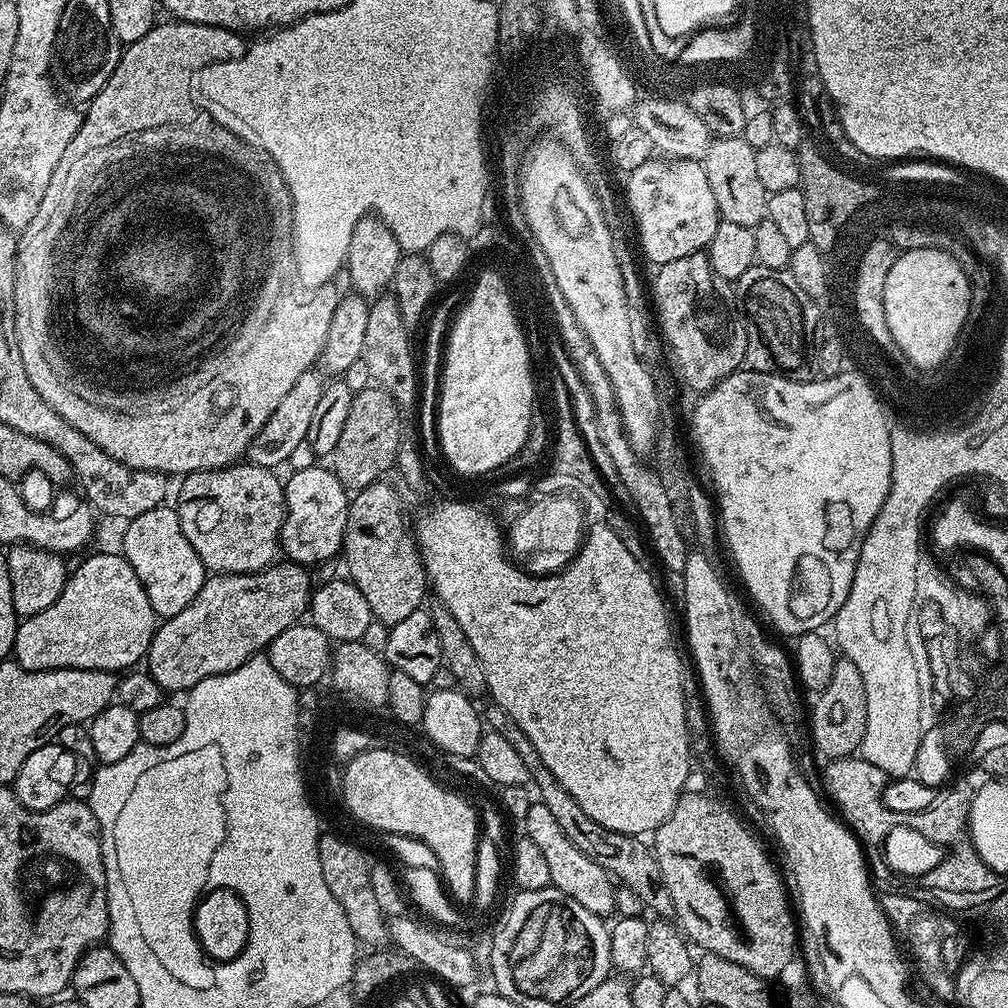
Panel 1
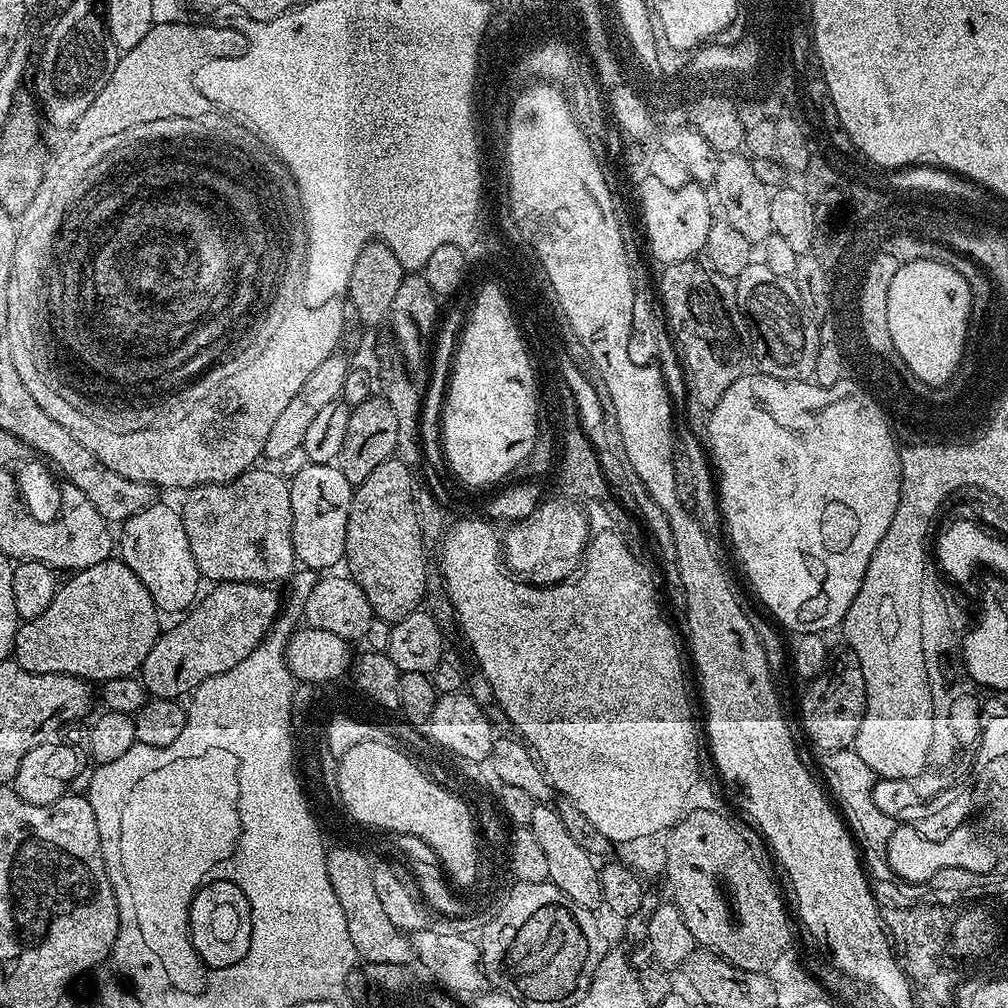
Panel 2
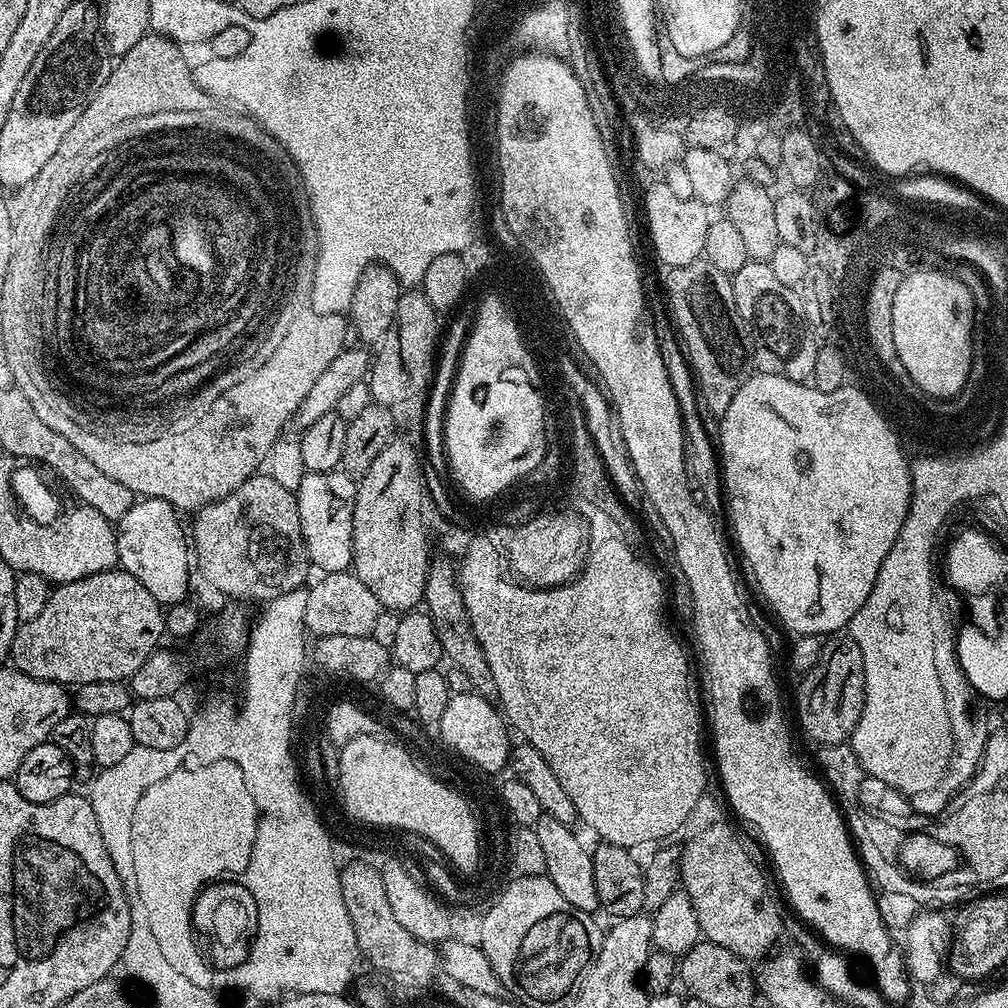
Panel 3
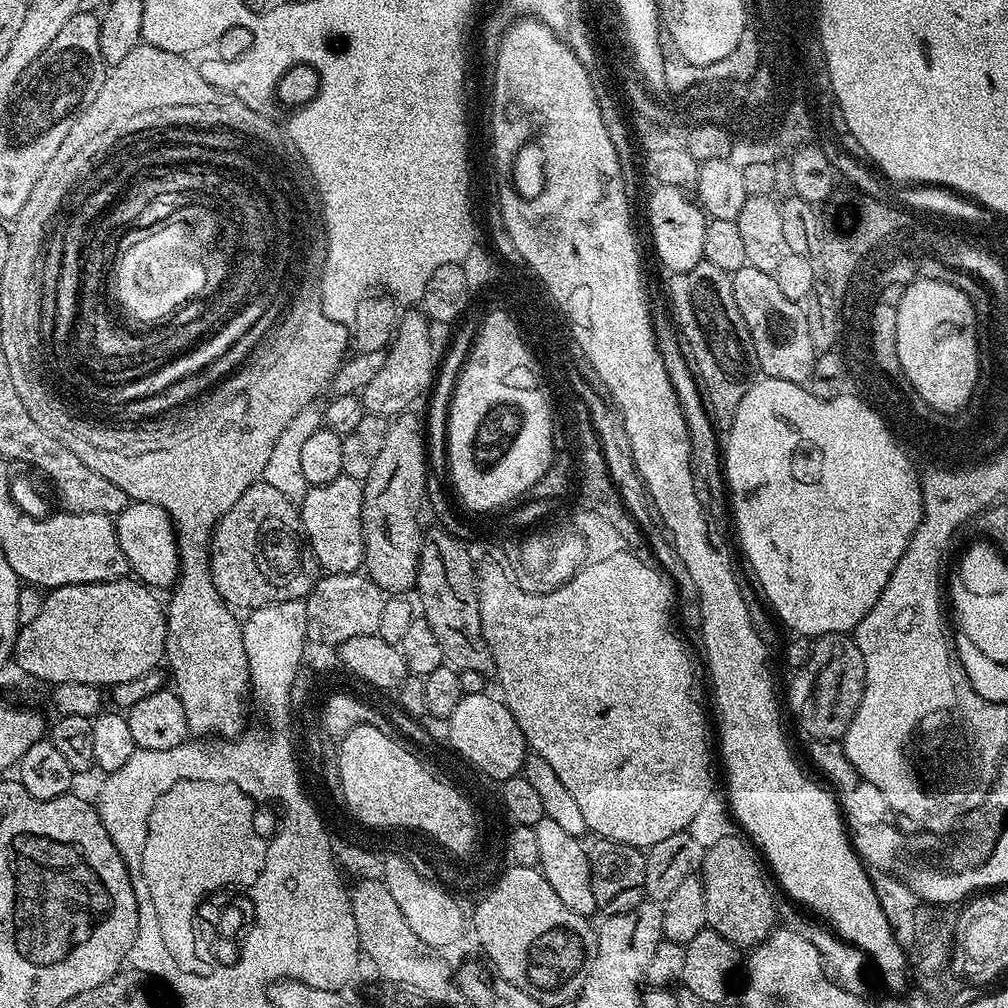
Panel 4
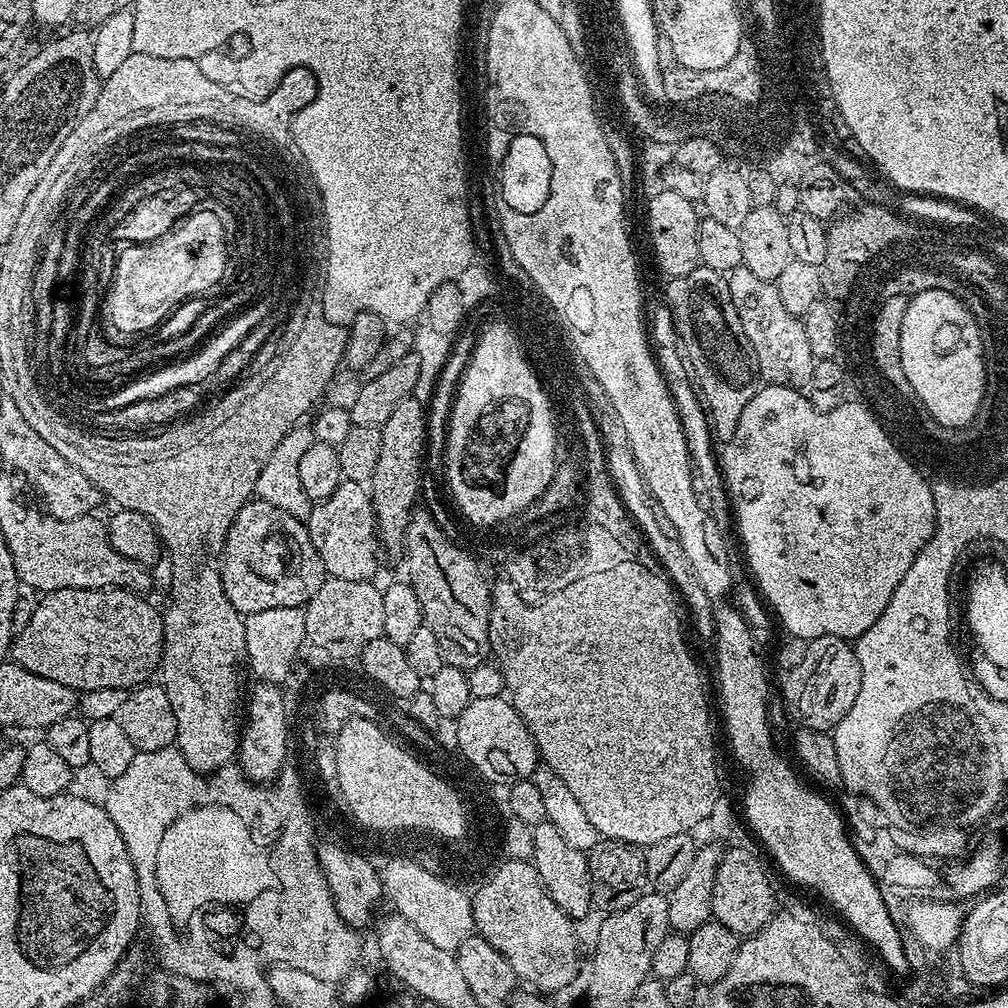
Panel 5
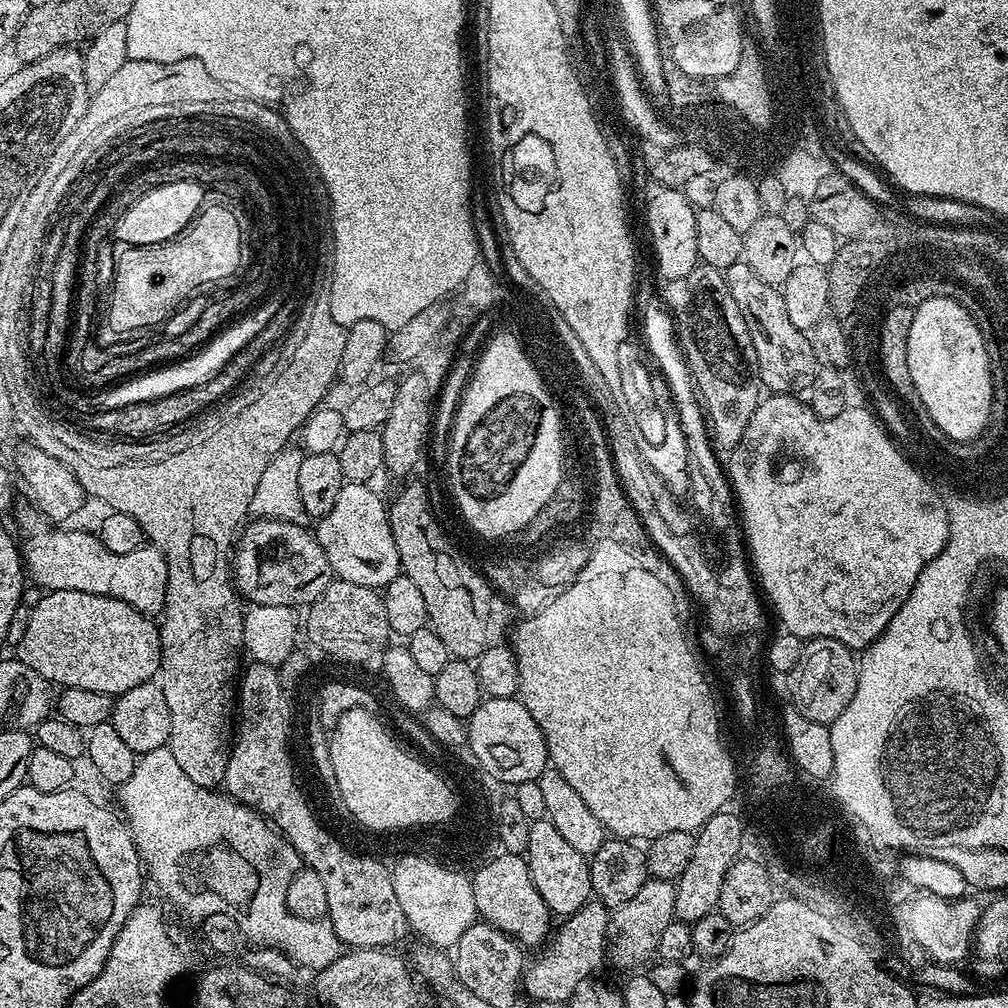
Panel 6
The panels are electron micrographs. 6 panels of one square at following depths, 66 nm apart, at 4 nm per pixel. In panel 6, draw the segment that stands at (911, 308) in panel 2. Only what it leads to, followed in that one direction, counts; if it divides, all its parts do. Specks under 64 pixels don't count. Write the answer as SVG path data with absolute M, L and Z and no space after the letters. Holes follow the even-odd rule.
M949 300L931 301L925 308L920 308L920 316L915 316L914 322L910 325L910 338L906 338L906 362L910 362L910 379L914 381L914 390L921 399L922 406L925 407L926 414L932 416L937 424L937 429L941 434L948 434L949 441L959 442L958 440L972 440L975 436L980 436L984 432L984 427L989 427L989 420L992 416L992 378L991 362L988 360L988 352L984 345L984 339L978 326L973 326L967 317L962 315L960 308Z

